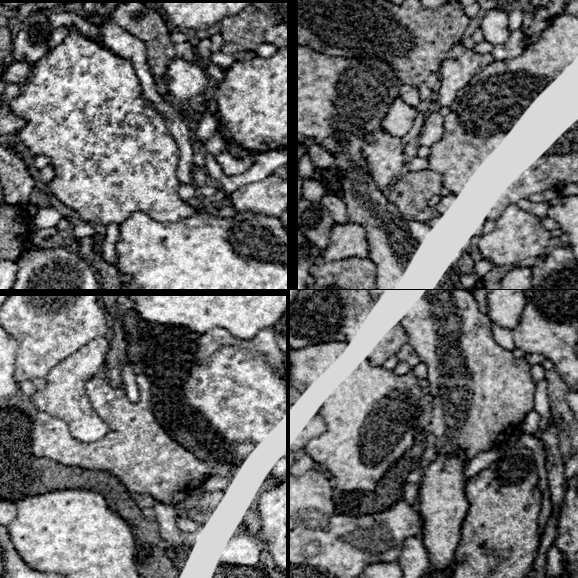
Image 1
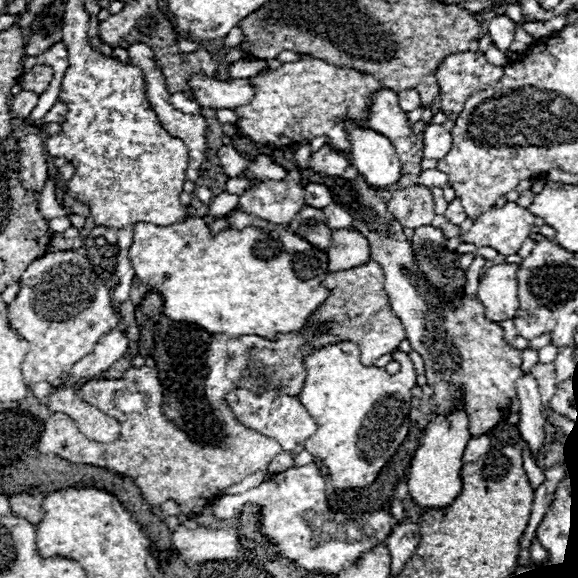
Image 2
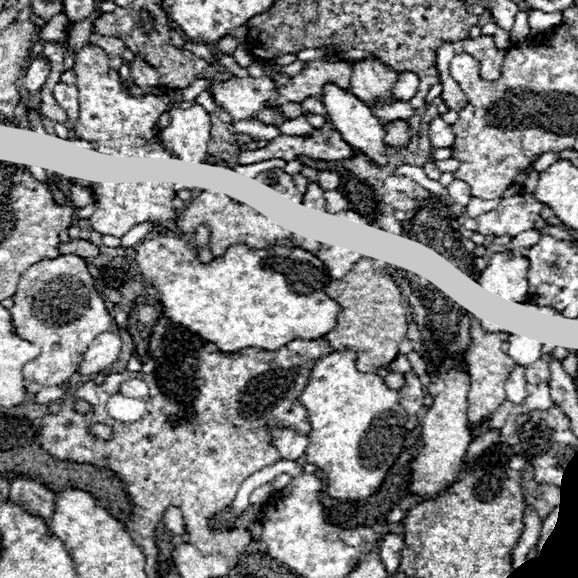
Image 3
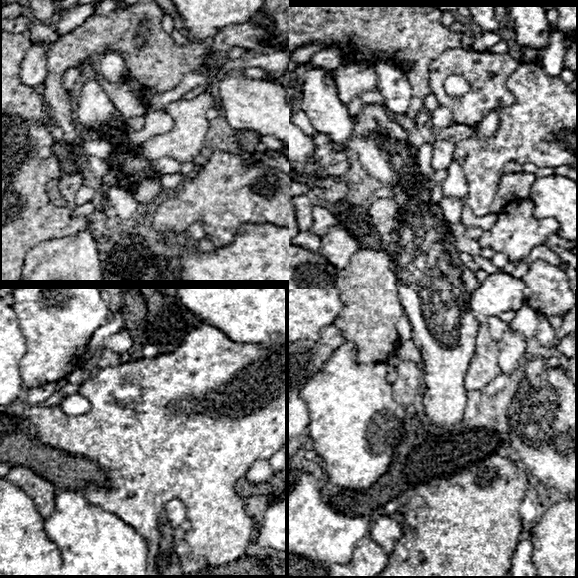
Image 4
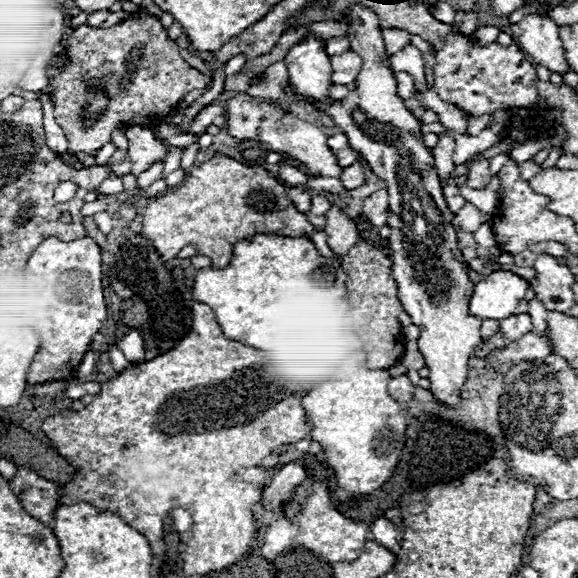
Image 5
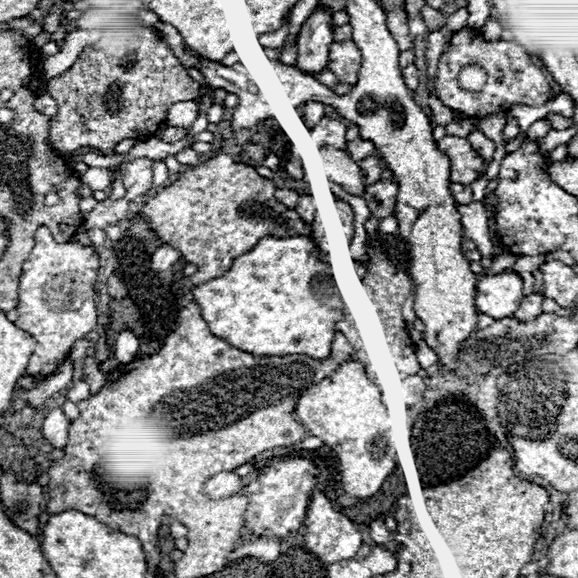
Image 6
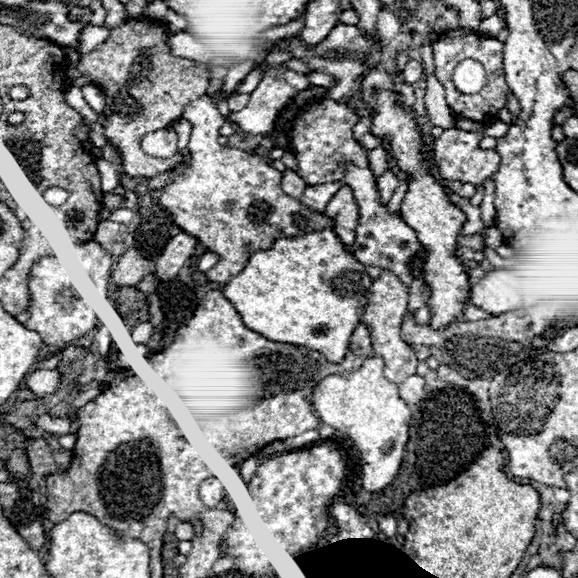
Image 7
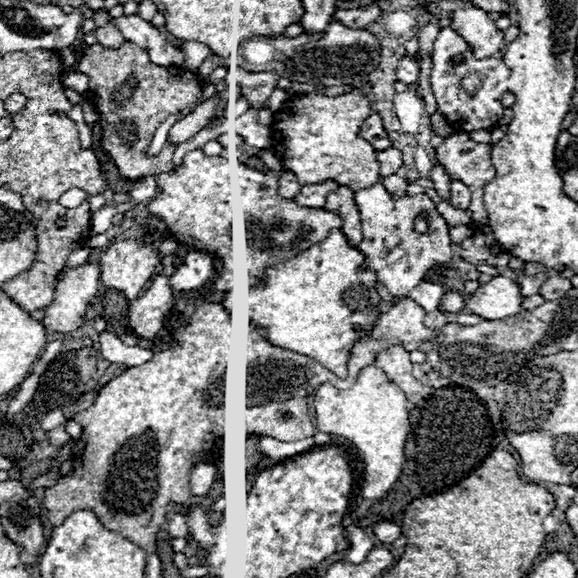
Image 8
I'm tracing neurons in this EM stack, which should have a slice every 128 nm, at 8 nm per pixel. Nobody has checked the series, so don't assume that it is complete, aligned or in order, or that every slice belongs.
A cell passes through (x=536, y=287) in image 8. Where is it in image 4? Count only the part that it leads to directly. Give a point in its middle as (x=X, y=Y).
(x=514, y=345)

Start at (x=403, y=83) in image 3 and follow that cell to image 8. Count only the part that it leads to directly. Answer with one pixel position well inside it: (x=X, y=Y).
(x=408, y=70)

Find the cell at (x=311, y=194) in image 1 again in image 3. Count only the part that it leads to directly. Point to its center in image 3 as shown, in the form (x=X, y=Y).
(x=329, y=181)

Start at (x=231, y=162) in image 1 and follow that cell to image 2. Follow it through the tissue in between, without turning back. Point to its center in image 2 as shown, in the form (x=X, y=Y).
(x=263, y=168)

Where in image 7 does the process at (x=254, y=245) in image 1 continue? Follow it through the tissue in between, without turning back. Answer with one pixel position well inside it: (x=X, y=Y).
(x=310, y=292)

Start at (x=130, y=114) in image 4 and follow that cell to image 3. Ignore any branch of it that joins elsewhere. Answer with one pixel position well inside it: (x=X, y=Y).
(x=114, y=49)

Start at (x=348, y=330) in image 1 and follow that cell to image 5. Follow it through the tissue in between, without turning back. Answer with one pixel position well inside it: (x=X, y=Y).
(x=374, y=313)

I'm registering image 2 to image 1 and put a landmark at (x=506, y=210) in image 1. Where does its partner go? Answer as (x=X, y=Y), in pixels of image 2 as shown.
(x=486, y=202)

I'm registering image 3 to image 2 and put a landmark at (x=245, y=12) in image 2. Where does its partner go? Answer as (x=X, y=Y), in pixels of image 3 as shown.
(x=246, y=10)

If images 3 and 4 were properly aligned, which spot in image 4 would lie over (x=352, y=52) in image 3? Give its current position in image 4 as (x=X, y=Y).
(x=348, y=67)

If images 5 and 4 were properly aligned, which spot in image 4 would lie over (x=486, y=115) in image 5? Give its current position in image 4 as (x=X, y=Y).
(x=484, y=122)

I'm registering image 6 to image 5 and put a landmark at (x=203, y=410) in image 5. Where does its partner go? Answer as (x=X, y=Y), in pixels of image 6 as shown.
(x=194, y=414)

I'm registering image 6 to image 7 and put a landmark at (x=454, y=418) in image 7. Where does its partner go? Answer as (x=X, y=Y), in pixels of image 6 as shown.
(x=456, y=419)

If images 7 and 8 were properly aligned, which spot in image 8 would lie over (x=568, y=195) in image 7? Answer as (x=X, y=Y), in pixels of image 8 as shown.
(x=567, y=203)

